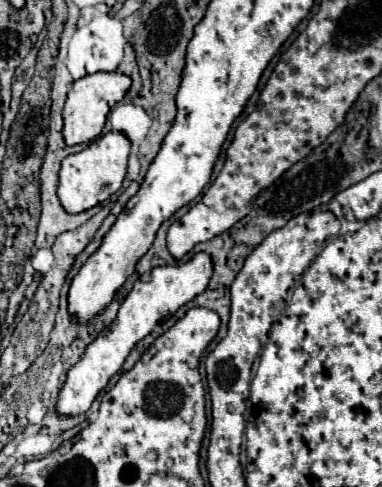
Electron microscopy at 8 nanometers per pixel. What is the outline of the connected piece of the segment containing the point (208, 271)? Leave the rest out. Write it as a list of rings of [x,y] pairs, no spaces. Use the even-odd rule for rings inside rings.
[[[197,252],[187,262],[181,262],[175,266],[157,266],[151,272],[143,274],[133,284],[127,298],[123,300],[113,326],[105,334],[99,334],[97,340],[93,340],[87,346],[83,358],[67,372],[67,382],[57,398],[57,412],[67,416],[87,412],[93,400],[97,398],[97,394],[107,386],[111,376],[121,370],[131,348],[139,340],[143,340],[155,328],[155,324],[167,320],[183,304],[187,304],[197,294],[201,294],[207,288],[211,276],[213,276],[213,260],[207,252]]]

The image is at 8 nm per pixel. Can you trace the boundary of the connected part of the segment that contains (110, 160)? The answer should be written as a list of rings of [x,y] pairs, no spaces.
[[[109,132],[93,142],[79,154],[71,154],[63,160],[59,170],[59,188],[57,198],[61,206],[69,214],[79,214],[83,210],[89,210],[103,200],[107,200],[113,192],[117,192],[125,180],[127,174],[127,156],[131,150],[131,142],[121,132]]]

